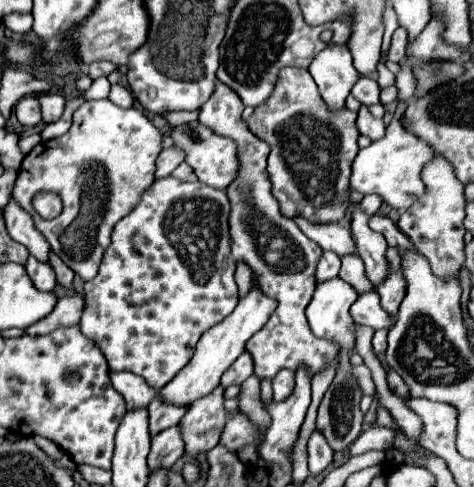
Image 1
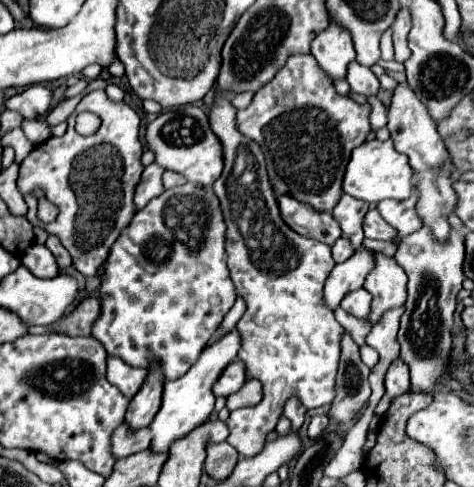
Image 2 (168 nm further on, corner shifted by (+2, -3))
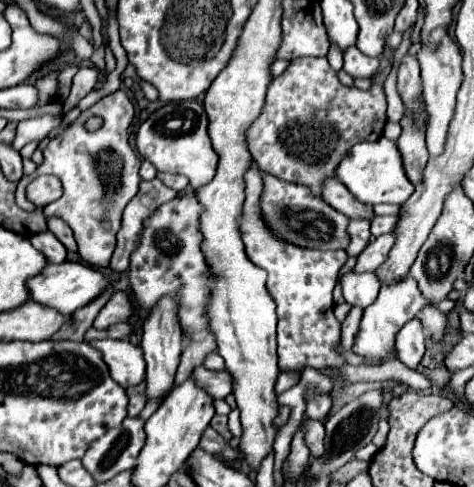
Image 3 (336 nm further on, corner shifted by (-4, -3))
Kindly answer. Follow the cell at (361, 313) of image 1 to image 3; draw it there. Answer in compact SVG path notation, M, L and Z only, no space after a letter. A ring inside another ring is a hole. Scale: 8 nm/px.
M350 271L348 275L342 277L342 291L344 291L346 303L364 309L370 303L374 303L374 299L378 297L380 281L374 273L356 275L354 271Z

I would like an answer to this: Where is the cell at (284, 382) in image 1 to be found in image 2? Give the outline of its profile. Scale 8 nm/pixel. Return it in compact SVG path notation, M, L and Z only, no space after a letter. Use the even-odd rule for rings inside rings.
M296 397L288 399L288 403L284 407L284 415L292 421L292 429L300 431L300 427L304 425L304 413L306 413L306 407Z

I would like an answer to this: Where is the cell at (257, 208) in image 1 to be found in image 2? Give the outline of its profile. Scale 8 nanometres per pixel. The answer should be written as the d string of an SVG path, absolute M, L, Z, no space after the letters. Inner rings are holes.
M214 99L212 113L210 113L210 127L214 135L222 143L222 157L224 157L224 171L220 179L214 183L214 193L220 199L220 207L226 221L226 255L228 255L228 269L230 277L236 285L240 297L246 299L246 313L238 321L236 329L242 335L242 347L238 357L244 361L246 371L250 377L256 377L264 385L264 399L248 409L236 409L230 413L228 427L228 443L244 457L252 457L260 453L260 447L266 443L266 435L274 431L278 419L282 417L284 403L290 397L298 397L306 409L318 409L322 405L330 405L336 397L334 381L338 371L340 359L340 337L342 325L334 319L334 313L324 307L324 283L336 265L330 253L330 247L312 241L294 233L282 219L276 203L276 195L270 187L266 175L266 161L260 147L240 135L236 129L236 107L228 99Z

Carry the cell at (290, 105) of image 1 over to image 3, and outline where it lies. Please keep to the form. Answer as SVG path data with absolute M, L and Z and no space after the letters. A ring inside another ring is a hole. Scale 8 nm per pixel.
M298 57L292 59L286 71L268 85L266 103L260 115L250 123L246 145L252 159L258 163L260 171L270 173L288 183L306 185L312 195L322 197L322 187L326 179L332 179L338 163L346 153L362 141L368 141L372 133L380 138L386 123L386 97L384 89L374 83L370 91L360 91L356 87L346 87L338 81L334 69L328 65L326 57Z

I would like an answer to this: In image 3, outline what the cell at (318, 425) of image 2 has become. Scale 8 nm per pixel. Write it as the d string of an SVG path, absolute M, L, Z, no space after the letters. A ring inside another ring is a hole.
M314 395L314 397L308 397L308 407L306 407L306 413L312 417L312 419L318 419L318 421L324 421L330 413L330 407L332 407L332 401L330 401L330 395Z

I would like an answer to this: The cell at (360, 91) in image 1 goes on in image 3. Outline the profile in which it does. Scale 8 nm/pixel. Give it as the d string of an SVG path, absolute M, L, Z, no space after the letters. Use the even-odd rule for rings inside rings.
M348 47L344 53L344 71L354 79L374 79L378 73L378 59L362 55L356 47Z

